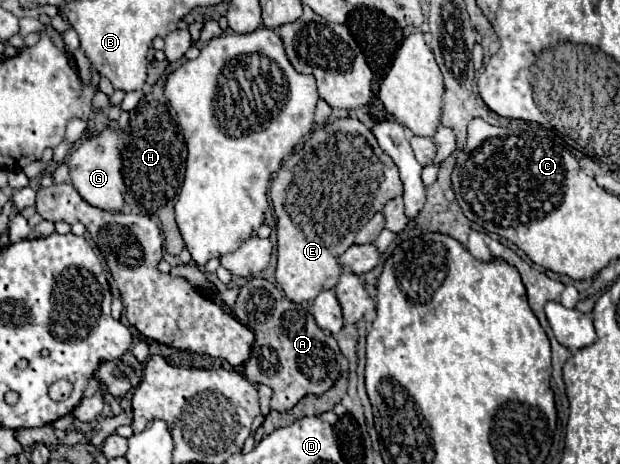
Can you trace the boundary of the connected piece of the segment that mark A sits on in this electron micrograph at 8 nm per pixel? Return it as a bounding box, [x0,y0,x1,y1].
[234,278,342,414]

